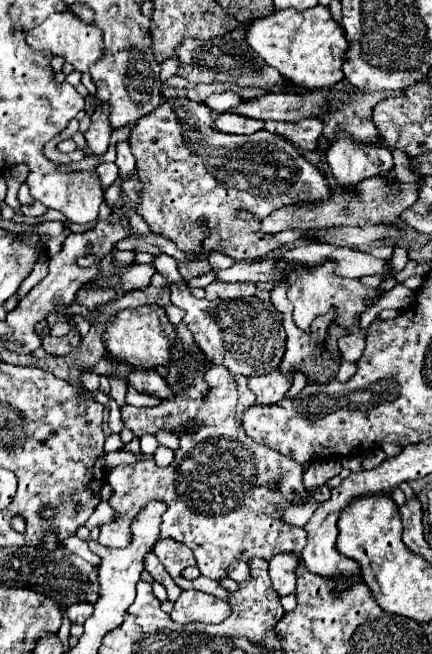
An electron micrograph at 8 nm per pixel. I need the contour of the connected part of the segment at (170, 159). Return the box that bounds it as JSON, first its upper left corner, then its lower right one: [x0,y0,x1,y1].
[129,98,329,280]

